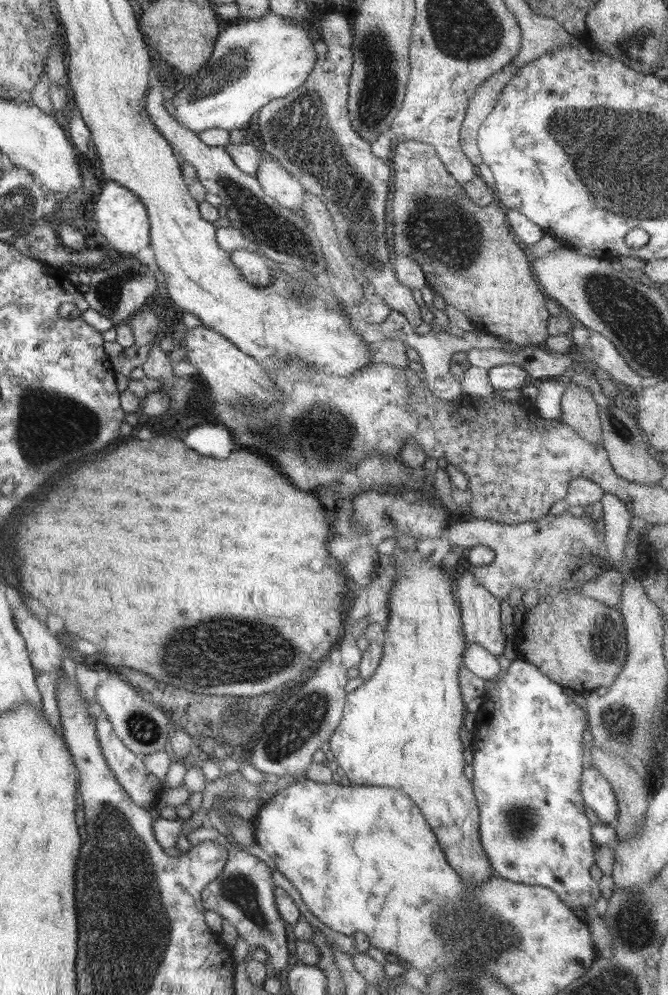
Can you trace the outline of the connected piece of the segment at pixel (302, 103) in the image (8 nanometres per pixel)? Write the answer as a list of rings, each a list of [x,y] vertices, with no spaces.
[[[338,10],[332,14],[320,16],[318,28],[322,41],[327,45],[326,55],[318,57],[312,73],[306,83],[298,90],[284,98],[277,98],[266,103],[258,112],[258,128],[264,142],[264,149],[272,155],[294,178],[297,178],[305,190],[318,196],[329,210],[336,227],[341,246],[347,248],[348,258],[353,266],[361,272],[372,290],[382,297],[392,311],[400,311],[408,322],[416,328],[422,324],[421,308],[416,303],[412,291],[398,281],[394,266],[392,246],[386,243],[386,198],[390,194],[390,165],[388,158],[374,156],[371,144],[362,139],[352,128],[347,107],[349,97],[349,81],[354,67],[352,52],[351,20],[342,16]]]

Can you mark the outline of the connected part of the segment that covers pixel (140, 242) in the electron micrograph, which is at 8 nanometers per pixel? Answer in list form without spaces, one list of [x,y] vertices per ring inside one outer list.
[[[108,180],[104,184],[96,200],[94,218],[100,234],[106,238],[112,248],[116,248],[123,256],[135,255],[142,248],[149,246],[150,225],[144,203],[133,192],[113,180]]]

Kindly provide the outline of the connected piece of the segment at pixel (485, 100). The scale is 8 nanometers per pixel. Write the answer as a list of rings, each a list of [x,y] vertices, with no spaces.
[[[512,65],[502,68],[502,72],[498,72],[496,76],[492,76],[490,80],[486,80],[482,86],[478,87],[469,100],[466,116],[460,129],[460,145],[464,155],[476,166],[483,162],[477,144],[479,128],[493,111],[502,89],[517,76],[518,70],[519,68],[514,68]]]

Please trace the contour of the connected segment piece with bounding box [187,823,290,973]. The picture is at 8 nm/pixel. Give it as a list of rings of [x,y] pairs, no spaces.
[[[207,823],[205,826],[192,830],[187,835],[187,839],[190,845],[204,841],[221,844],[228,853],[221,875],[203,888],[201,899],[205,910],[213,910],[228,920],[248,946],[266,950],[267,960],[270,960],[275,972],[279,973],[288,968],[290,950],[288,936],[286,936],[286,921],[280,916],[275,903],[273,870],[258,857],[232,844],[224,831],[215,823]]]

